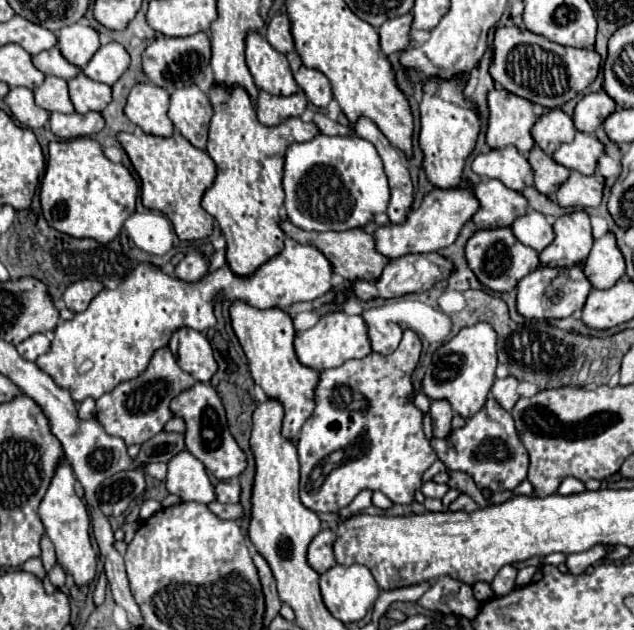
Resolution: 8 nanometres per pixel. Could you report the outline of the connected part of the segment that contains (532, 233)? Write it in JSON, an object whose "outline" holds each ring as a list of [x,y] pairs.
{"outline":[[[529,209],[523,217],[517,217],[513,221],[511,229],[523,245],[533,247],[537,253],[541,253],[555,239],[553,227],[547,223],[545,215],[539,211],[533,211],[533,209]]]}

